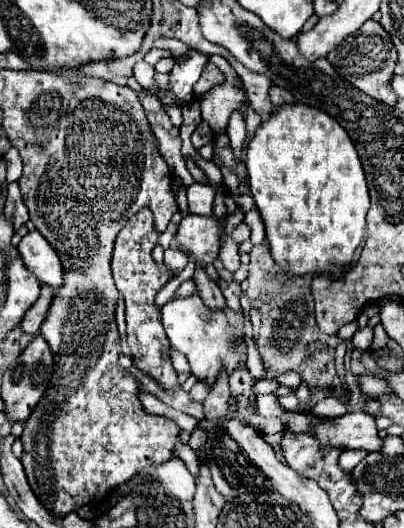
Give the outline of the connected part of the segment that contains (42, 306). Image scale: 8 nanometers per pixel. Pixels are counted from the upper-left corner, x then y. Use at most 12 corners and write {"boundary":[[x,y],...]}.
{"boundary":[[42,284],[40,298],[26,312],[20,328],[38,336],[54,298],[54,288]]}

